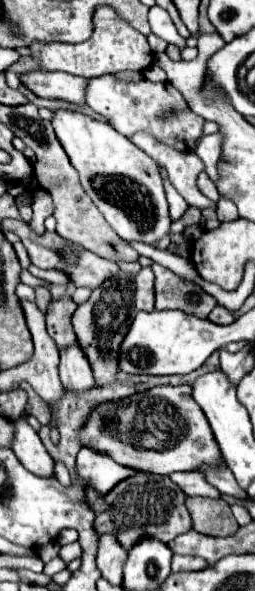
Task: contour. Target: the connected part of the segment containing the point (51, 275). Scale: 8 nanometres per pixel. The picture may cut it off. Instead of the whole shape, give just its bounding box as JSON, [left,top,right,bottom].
[28,266,70,284]

